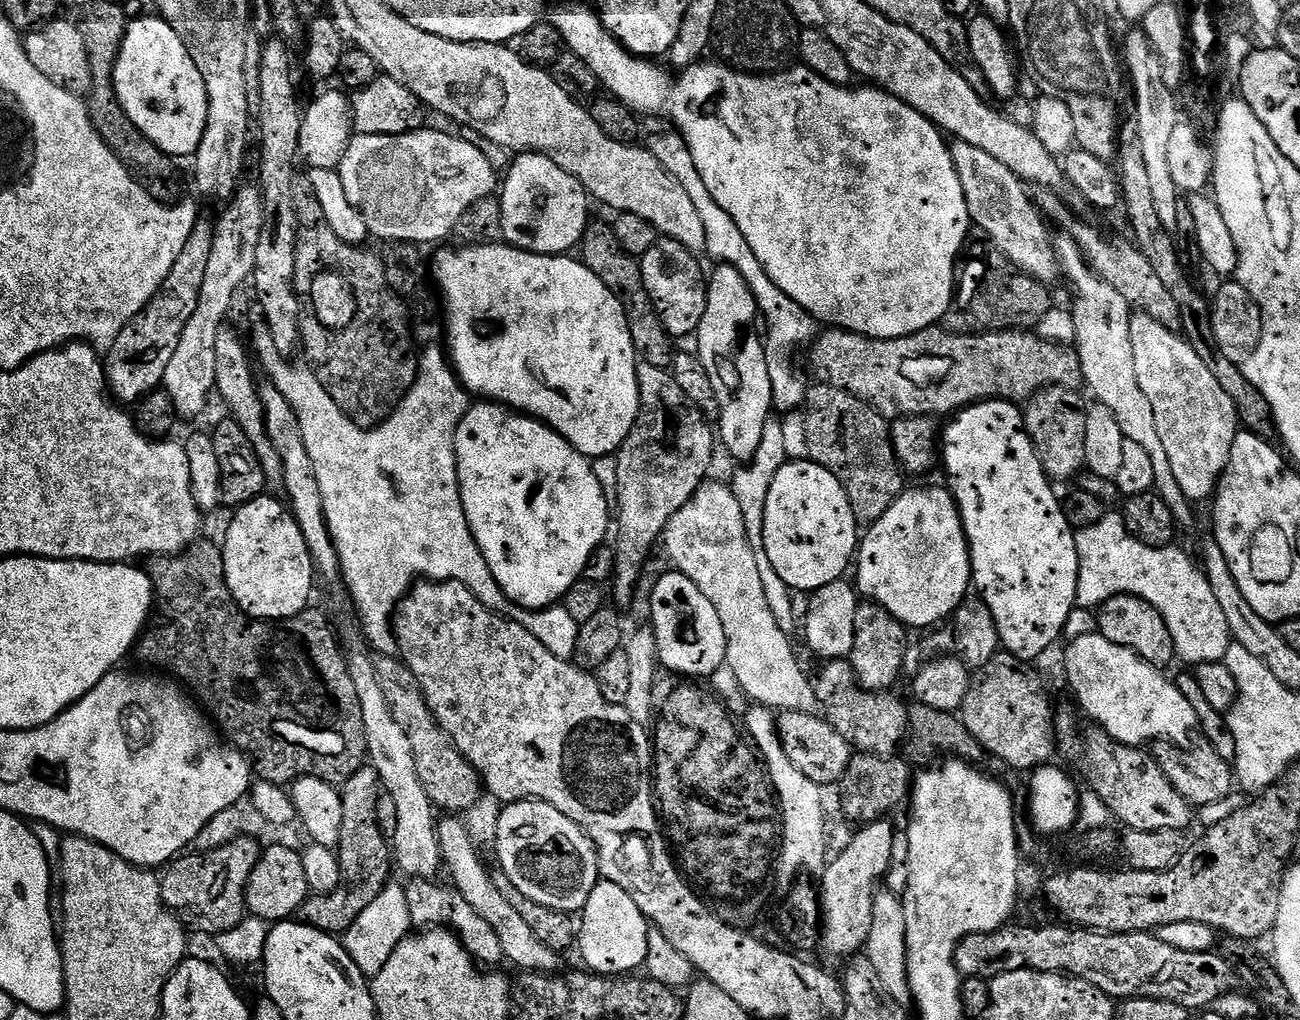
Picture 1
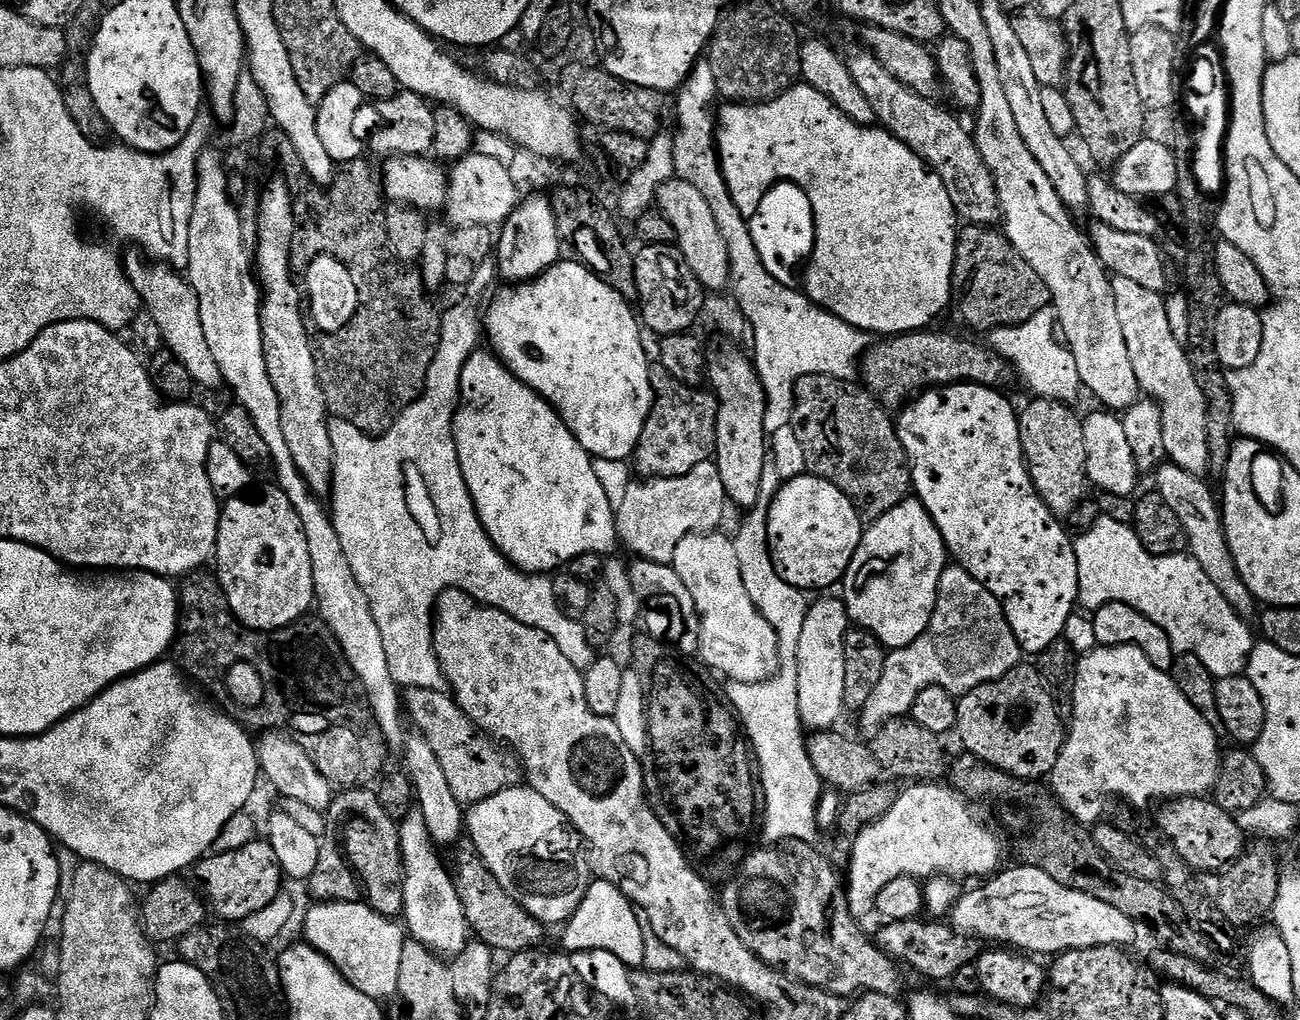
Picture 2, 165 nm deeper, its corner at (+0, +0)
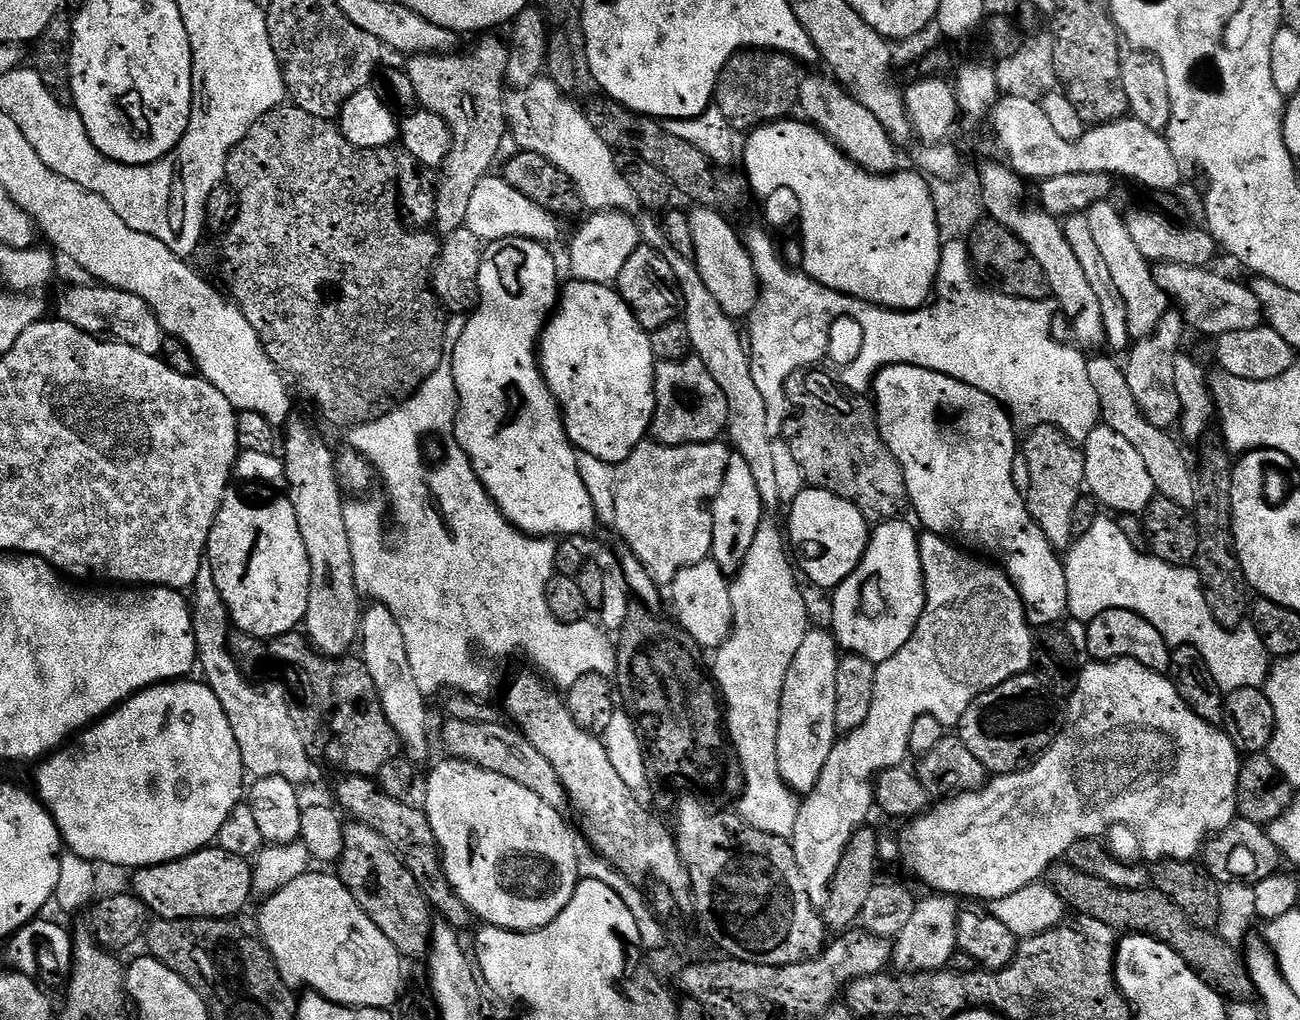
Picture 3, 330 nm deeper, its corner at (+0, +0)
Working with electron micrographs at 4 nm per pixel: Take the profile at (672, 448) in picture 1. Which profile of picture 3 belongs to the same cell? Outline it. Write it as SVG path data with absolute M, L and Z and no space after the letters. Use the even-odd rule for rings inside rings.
M690 355L678 362L659 361L656 365L656 409L652 415L651 439L666 446L686 446L687 444L711 444L725 435L728 427L728 407L726 398L718 382L714 382L710 370L698 359Z

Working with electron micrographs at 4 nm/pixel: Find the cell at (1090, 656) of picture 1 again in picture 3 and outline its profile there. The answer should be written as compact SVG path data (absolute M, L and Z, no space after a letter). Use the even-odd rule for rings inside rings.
M1114 660L1111 662L1088 662L1083 665L1084 673L1076 684L1076 693L1066 708L1066 723L1056 735L1056 741L1052 747L1035 760L1029 768L1022 772L1011 772L1008 776L993 775L985 783L983 788L976 792L967 792L961 796L945 799L937 806L929 807L922 816L917 816L907 825L904 832L904 844L902 840L902 860L904 864L924 884L929 884L931 891L953 898L969 896L972 900L985 900L991 902L998 898L1006 898L1015 894L1026 886L1037 883L1040 876L1049 871L1052 865L1063 861L1067 857L1070 846L1079 840L1093 839L1098 821L1106 828L1129 828L1136 835L1138 843L1144 847L1144 856L1149 862L1160 860L1180 859L1193 860L1203 853L1209 839L1216 833L1226 830L1238 819L1236 811L1236 799L1238 798L1238 780L1240 778L1240 766L1242 753L1236 748L1223 727L1207 724L1190 706L1186 706L1184 699L1178 694L1178 690L1167 675L1150 670L1133 660Z

